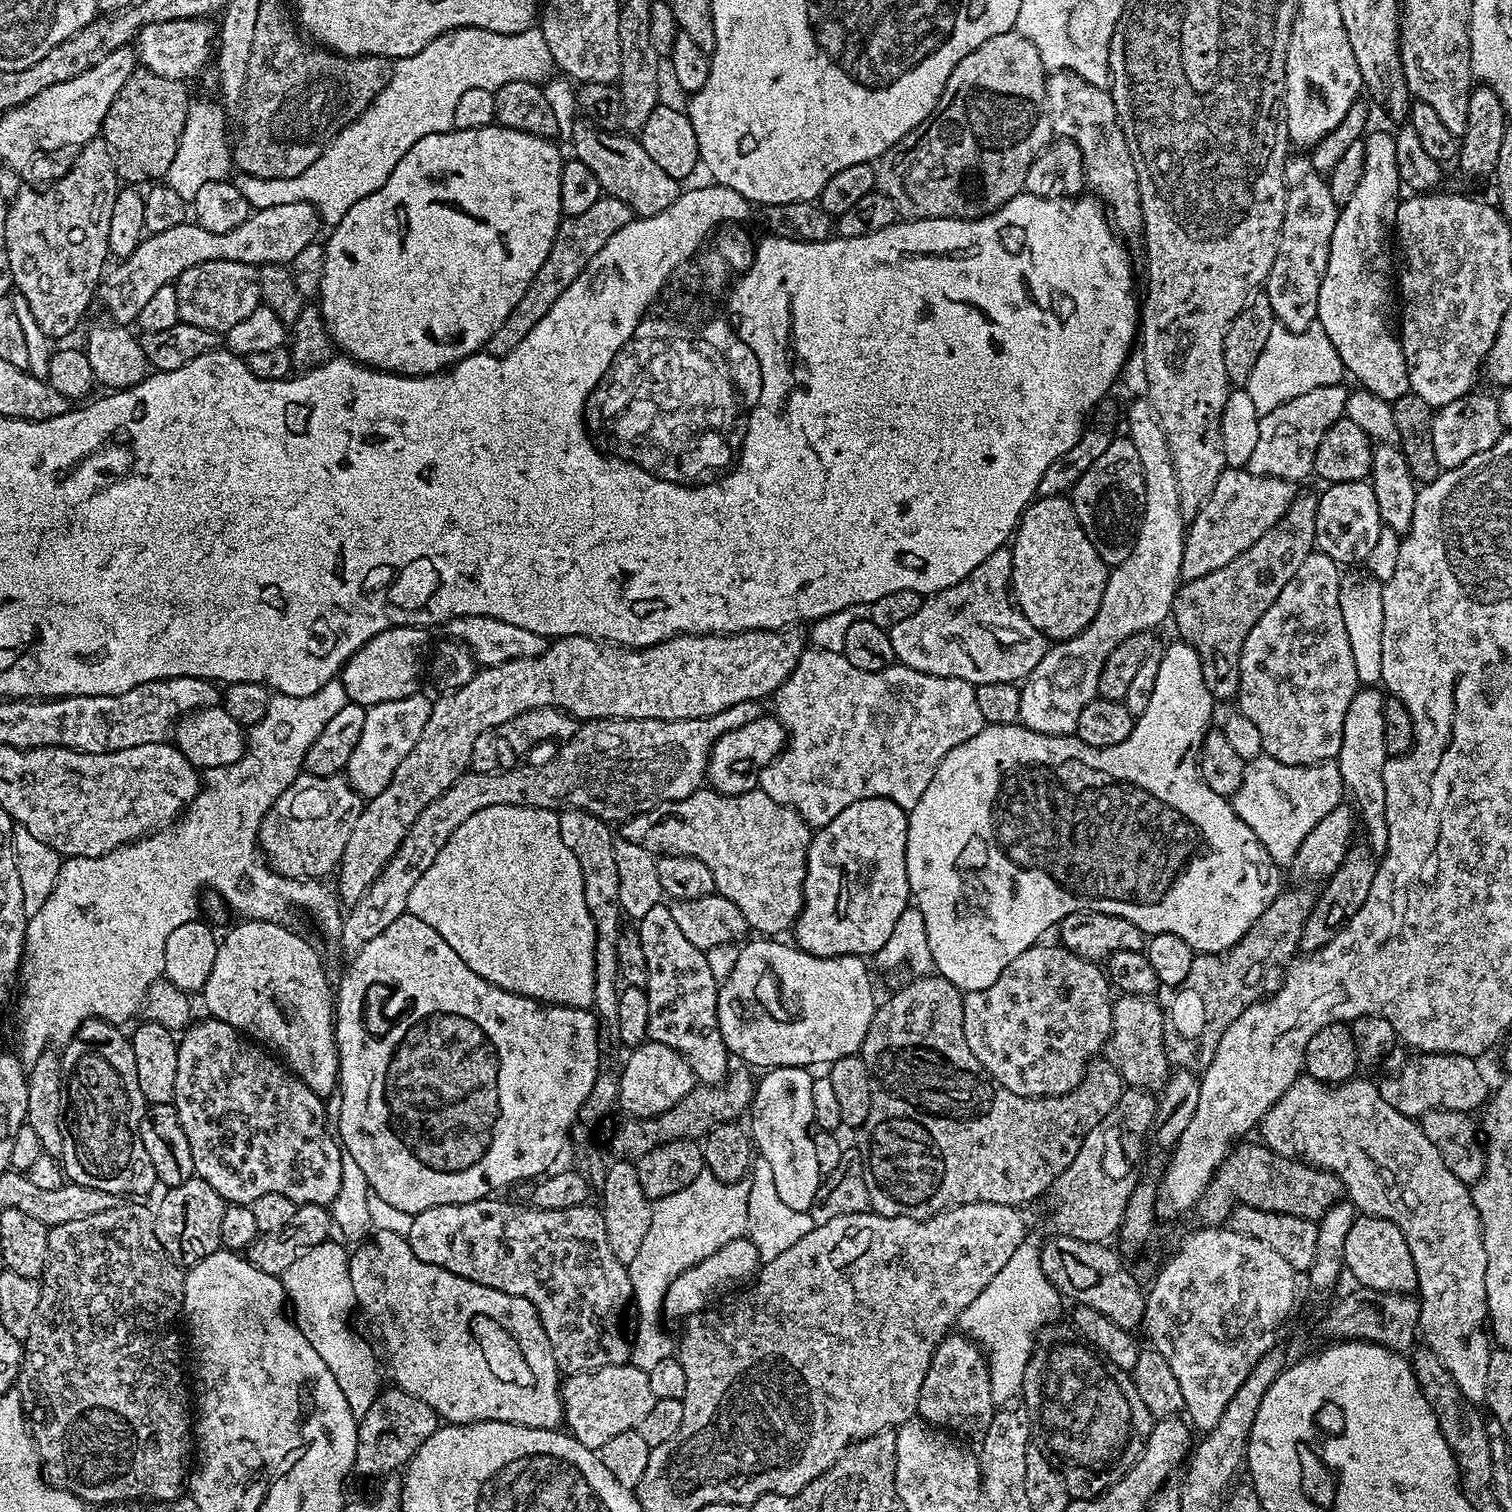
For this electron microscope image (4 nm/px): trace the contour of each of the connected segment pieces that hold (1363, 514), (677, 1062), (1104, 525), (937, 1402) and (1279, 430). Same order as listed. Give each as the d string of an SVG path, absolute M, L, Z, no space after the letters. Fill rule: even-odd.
M1359 480L1358 482L1328 484L1325 489L1324 493L1319 493L1316 501L1316 548L1326 553L1338 565L1363 565L1371 550L1377 545L1382 527L1378 514L1378 498L1374 498L1372 485L1368 480Z
M645 1042L633 1047L628 1052L628 1061L624 1069L619 1069L620 1082L619 1107L625 1108L627 1115L632 1118L642 1116L657 1116L670 1106L682 1102L686 1094L690 1094L692 1088L697 1087L698 1081L692 1067L684 1060L682 1054L678 1054L670 1046Z
M1114 438L1099 456L1098 462L1094 462L1094 466L1090 466L1086 474L1082 474L1082 478L1072 488L1070 499L1078 514L1078 522L1084 527L1094 550L1098 550L1102 562L1109 566L1126 562L1126 558L1130 558L1130 550L1134 550L1134 542L1140 533L1140 523L1146 506L1144 467L1142 462L1138 462L1138 450L1134 450L1132 443L1126 438Z
M949 1334L936 1348L922 1382L916 1411L921 1420L936 1425L949 1433L976 1432L983 1434L990 1426L992 1415L998 1407L990 1388L990 1370L987 1355L979 1344L967 1335Z
M1343 383L1330 386L1318 386L1310 394L1298 394L1282 406L1270 410L1270 414L1261 416L1258 426L1258 443L1254 445L1254 454L1250 454L1247 469L1256 476L1273 476L1279 480L1301 482L1313 475L1312 463L1318 450L1318 442L1344 415L1349 389Z

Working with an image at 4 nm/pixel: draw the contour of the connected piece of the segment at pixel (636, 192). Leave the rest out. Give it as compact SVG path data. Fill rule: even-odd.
M577 119L574 134L570 141L575 159L586 162L594 175L598 177L600 191L603 195L613 196L626 202L637 217L653 216L666 210L675 202L682 191L681 181L670 178L666 170L661 170L654 163L654 158L646 154L639 139L632 134L612 136L611 131L597 128L590 120Z

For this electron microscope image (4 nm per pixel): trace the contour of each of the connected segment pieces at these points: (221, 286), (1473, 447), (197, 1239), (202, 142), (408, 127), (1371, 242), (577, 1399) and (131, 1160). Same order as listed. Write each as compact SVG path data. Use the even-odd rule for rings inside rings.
M211 260L190 266L175 280L180 323L226 334L261 304L260 274L251 264Z
M1476 390L1461 400L1450 402L1433 415L1434 454L1441 469L1457 468L1466 462L1466 458L1474 458L1474 454L1482 454L1494 447L1505 431L1506 426L1500 417L1499 399L1495 395L1483 396L1480 390Z
M193 1178L182 1182L182 1186L167 1189L163 1194L165 1196L157 1202L156 1208L154 1207L152 1229L166 1256L169 1256L175 1264L187 1270L202 1258L221 1251L220 1230L226 1202L216 1193L214 1186L210 1186L205 1180Z
M196 99L189 103L186 126L178 142L178 154L174 154L174 162L170 162L166 183L168 187L178 190L178 194L182 194L182 198L189 202L194 200L203 183L223 180L226 176L220 169L220 164L229 163L230 136L228 140L228 124L224 121L225 109L219 103L216 104Z
M538 26L509 36L481 28L443 32L418 54L401 56L393 63L388 85L359 119L340 129L310 167L332 172L332 176L340 172L340 188L356 188L356 196L364 198L385 184L414 142L430 134L453 131L454 110L466 90L481 88L495 92L506 82L540 82L553 68L550 46L546 46L544 32Z
M1369 131L1363 137L1366 166L1362 170L1362 182L1354 190L1350 202L1340 208L1340 216L1334 226L1334 238L1330 238L1330 258L1326 262L1326 274L1322 278L1322 290L1318 290L1317 321L1326 330L1326 338L1334 342L1338 358L1342 358L1344 371L1357 380L1361 389L1373 392L1386 401L1409 395L1408 367L1400 345L1397 329L1388 321L1394 300L1394 240L1396 215L1402 199L1402 185L1396 161L1396 137L1391 131Z
M631 1362L593 1368L591 1372L573 1372L560 1385L560 1402L564 1405L562 1420L567 1431L579 1444L593 1450L606 1446L617 1434L639 1429L642 1418L650 1414L655 1401L648 1374Z
M91 1019L84 1021L73 1039L63 1045L60 1056L60 1070L64 1073L66 1085L66 1128L70 1133L70 1154L62 1160L62 1171L71 1183L87 1188L106 1190L118 1198L144 1198L158 1181L154 1166L150 1166L150 1154L142 1146L137 1121L132 1120L132 1100L140 1100L138 1074L134 1070L132 1041L124 1036L119 1027L105 1021Z

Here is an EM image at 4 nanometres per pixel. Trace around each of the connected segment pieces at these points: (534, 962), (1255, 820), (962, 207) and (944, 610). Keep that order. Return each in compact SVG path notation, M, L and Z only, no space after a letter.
M524 805L518 806L486 806L486 810L478 810L478 814L466 818L454 834L450 834L450 842L442 846L438 858L430 865L430 870L414 882L414 890L410 890L408 899L407 915L418 918L430 926L454 950L454 954L478 978L493 984L494 987L502 991L513 992L518 996L525 996L531 1000L539 1000L542 1004L561 1004L567 1008L587 1008L593 1007L592 998L594 996L594 946L596 945L596 931L594 922L590 918L590 910L586 910L586 890L584 889L584 879L582 878L582 866L578 866L578 858L574 858L574 853L566 847L566 842L562 842L562 830L560 829L560 817L550 808L526 808Z
M1262 754L1245 763L1244 781L1230 803L1238 818L1258 834L1258 842L1266 846L1272 861L1288 866L1310 830L1337 808L1345 796L1344 779L1336 763L1283 764Z
M1015 30L1006 34L994 34L994 38L982 42L982 46L978 46L978 50L966 54L966 58L962 58L962 62L958 62L958 66L954 66L944 87L944 92L940 95L940 101L936 103L936 108L916 127L915 132L903 136L897 144L887 148L878 157L874 164L876 187L879 192L886 194L886 198L890 198L894 202L897 213L905 220L929 220L943 216L971 220L989 216L991 212L997 212L1003 204L1010 202L1010 198L1014 198L1018 193L1024 191L1026 170L1030 170L1030 166L1038 158L1038 154L1045 146L1052 143L1053 139L1052 119L1048 113L1048 99L1046 98L1046 69L1038 54L1038 46L1034 46L1034 42L1030 42L1030 38L1026 38Z
M1005 546L994 550L982 566L974 566L962 582L931 593L918 614L888 630L897 661L919 672L962 678L975 685L1027 680L1048 653L1050 641L1016 607L1010 595L1011 582L1012 550Z

